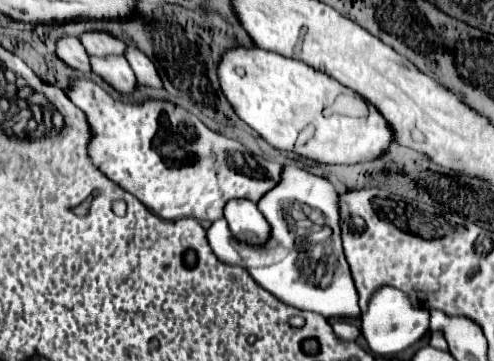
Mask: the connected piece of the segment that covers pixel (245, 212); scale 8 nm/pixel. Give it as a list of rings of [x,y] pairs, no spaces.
[[[233,199],[225,205],[225,219],[231,233],[249,245],[265,245],[271,239],[271,225],[253,201]]]

